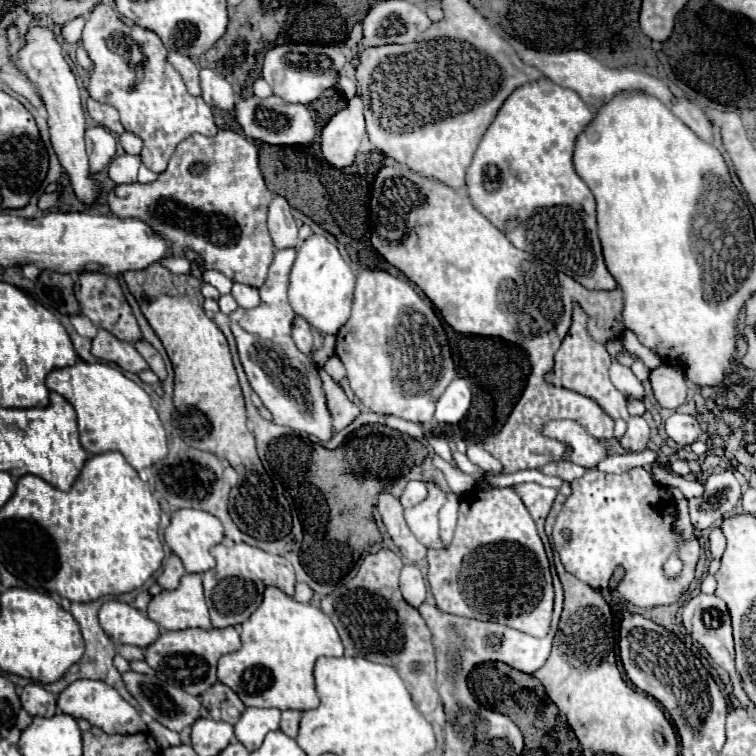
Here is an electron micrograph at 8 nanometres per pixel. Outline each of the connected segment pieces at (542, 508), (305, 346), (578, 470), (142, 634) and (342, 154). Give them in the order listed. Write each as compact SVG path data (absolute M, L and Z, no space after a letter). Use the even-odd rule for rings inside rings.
M534 482L518 484L516 488L518 488L518 494L522 496L528 512L532 514L540 536L542 536L544 534L544 520L550 512L550 506L552 506L554 498L556 498L556 488L544 488L544 486L534 484Z
M300 316L294 318L294 324L292 324L292 338L294 338L296 346L298 346L302 352L310 354L310 348L312 348L310 324L308 324L304 318L300 318Z
M558 460L558 462L550 462L546 466L540 468L544 474L548 476L556 476L556 478L562 478L564 482L572 482L574 478L582 476L584 468L582 466L576 466L576 464L570 464L570 462L564 462L564 460Z
M116 600L104 602L98 618L104 632L118 646L130 644L138 648L148 648L160 636L158 624L154 624L144 612L138 612L130 604L122 604Z
M356 95L350 99L344 110L334 114L322 128L320 132L322 154L336 168L350 166L364 136L366 132L364 132L362 100Z

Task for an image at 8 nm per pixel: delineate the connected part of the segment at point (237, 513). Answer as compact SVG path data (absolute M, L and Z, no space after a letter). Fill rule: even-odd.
M154 264L154 268L138 270L138 272L124 272L124 280L128 290L134 294L136 302L140 304L142 314L146 316L148 324L160 338L160 342L166 348L166 354L172 362L174 368L174 424L171 419L172 428L176 428L178 436L192 448L216 454L218 458L228 460L228 464L238 472L240 484L230 492L230 504L228 512L234 524L248 536L256 540L282 540L290 534L292 530L292 516L290 516L290 506L284 496L270 496L272 494L272 484L266 476L266 470L256 454L256 444L254 436L246 428L246 408L244 408L244 396L238 384L238 376L234 372L232 356L228 350L228 342L224 334L218 330L218 326L204 314L204 296L200 294L200 284L202 280L194 278L192 274L172 274L168 268L162 264Z

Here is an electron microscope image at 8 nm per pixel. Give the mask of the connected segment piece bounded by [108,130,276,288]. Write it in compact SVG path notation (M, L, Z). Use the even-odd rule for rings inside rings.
M218 130L218 134L212 138L194 134L178 144L174 156L168 162L168 168L158 174L156 182L114 186L108 196L108 204L114 216L134 216L146 220L146 224L152 228L158 228L158 232L162 232L162 236L174 244L176 256L182 256L182 250L188 246L202 256L204 266L208 264L210 268L228 276L232 282L260 288L268 278L268 266L276 250L266 230L266 214L272 198L274 196L266 188L258 168L258 148L232 130ZM196 164L202 164L202 172L192 170Z

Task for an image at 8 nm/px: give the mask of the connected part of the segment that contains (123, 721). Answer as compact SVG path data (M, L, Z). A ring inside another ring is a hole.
M76 680L64 692L60 692L58 708L64 714L88 720L92 726L104 730L106 734L140 734L148 732L146 722L140 718L136 708L128 704L112 686L106 686L100 680Z

